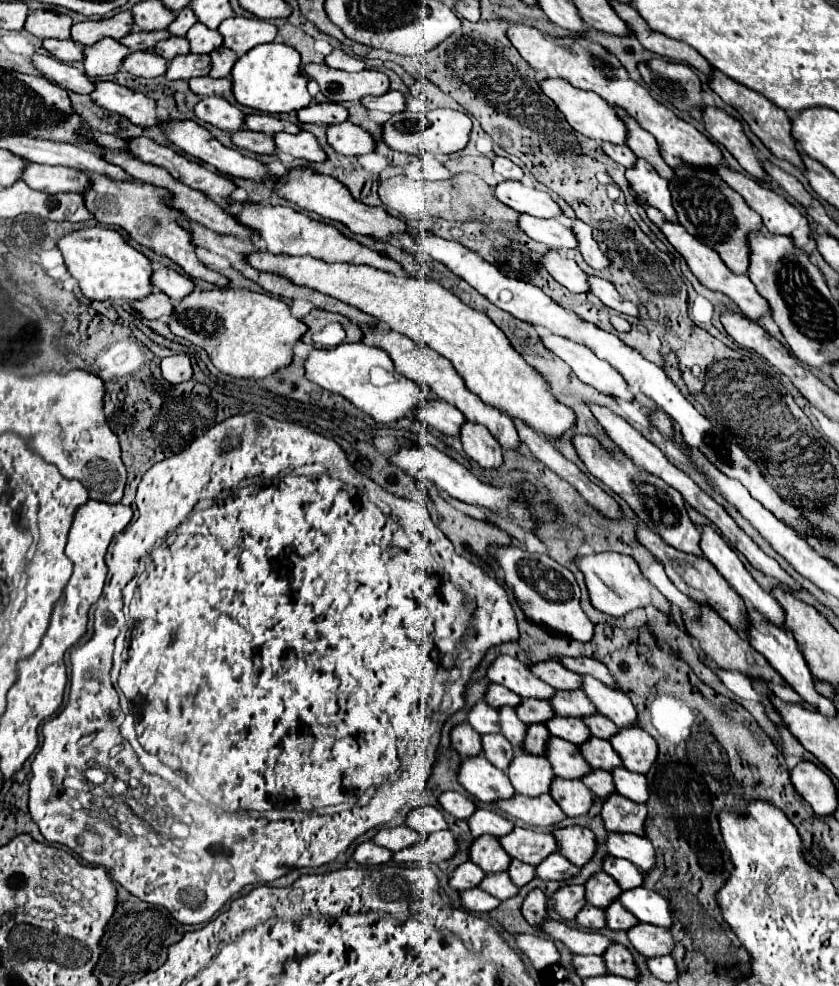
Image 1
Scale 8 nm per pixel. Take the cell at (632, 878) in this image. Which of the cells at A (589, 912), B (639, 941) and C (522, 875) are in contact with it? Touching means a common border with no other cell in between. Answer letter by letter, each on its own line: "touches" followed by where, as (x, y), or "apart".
A: apart
B: apart
C: apart

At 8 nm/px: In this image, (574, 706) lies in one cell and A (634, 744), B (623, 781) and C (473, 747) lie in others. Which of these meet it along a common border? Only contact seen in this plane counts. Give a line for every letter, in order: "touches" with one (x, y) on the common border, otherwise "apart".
A: apart
B: apart
C: apart

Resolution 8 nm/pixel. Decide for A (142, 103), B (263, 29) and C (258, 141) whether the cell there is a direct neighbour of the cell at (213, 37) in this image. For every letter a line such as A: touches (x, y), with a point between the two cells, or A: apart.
A: apart
B: touches (222, 36)
C: apart

